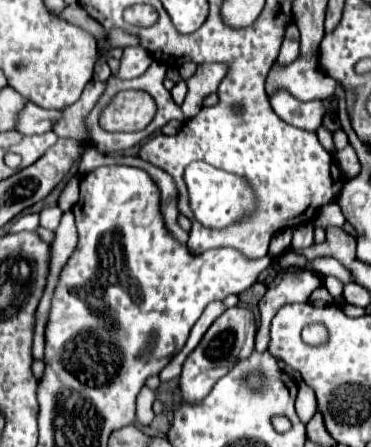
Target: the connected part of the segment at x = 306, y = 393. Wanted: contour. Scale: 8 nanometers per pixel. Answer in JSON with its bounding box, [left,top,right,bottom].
[296,382,316,424]

